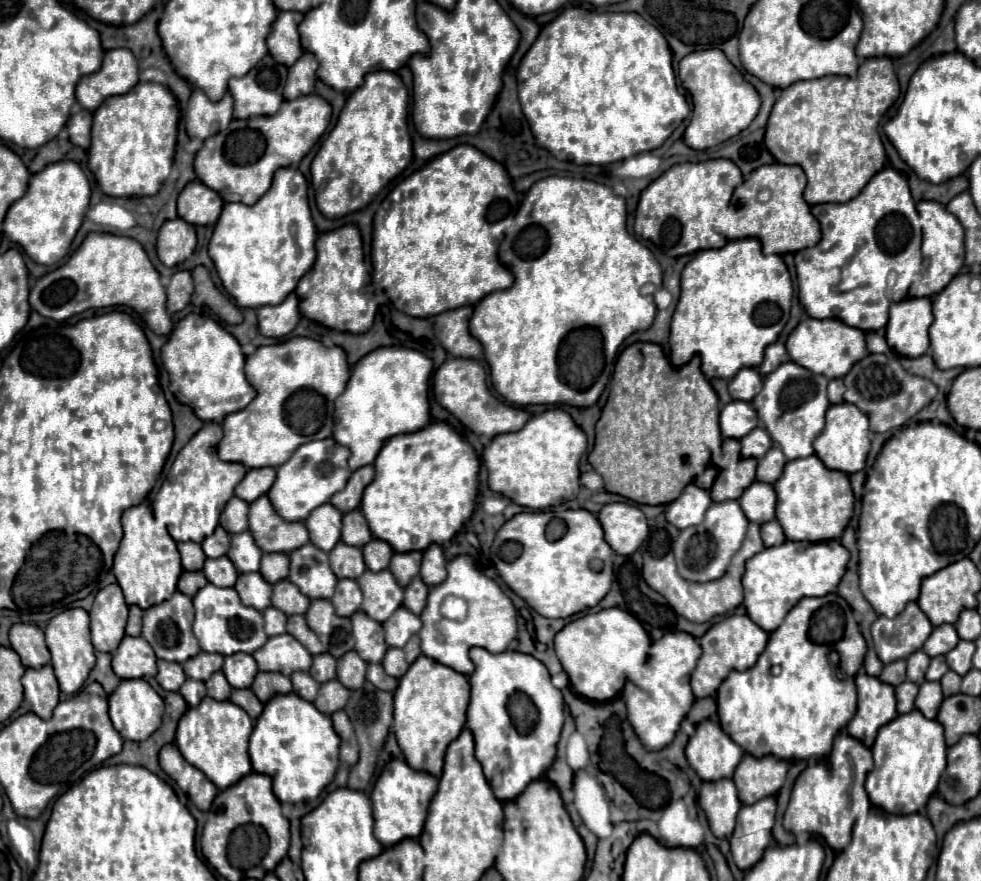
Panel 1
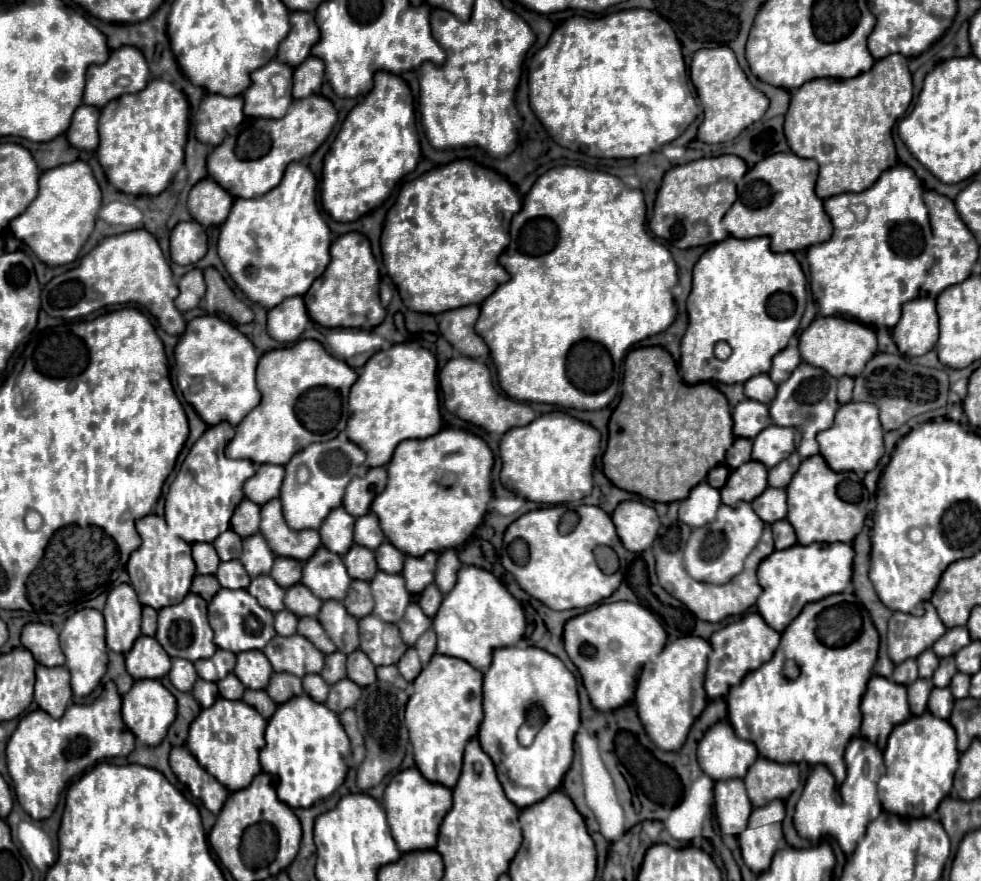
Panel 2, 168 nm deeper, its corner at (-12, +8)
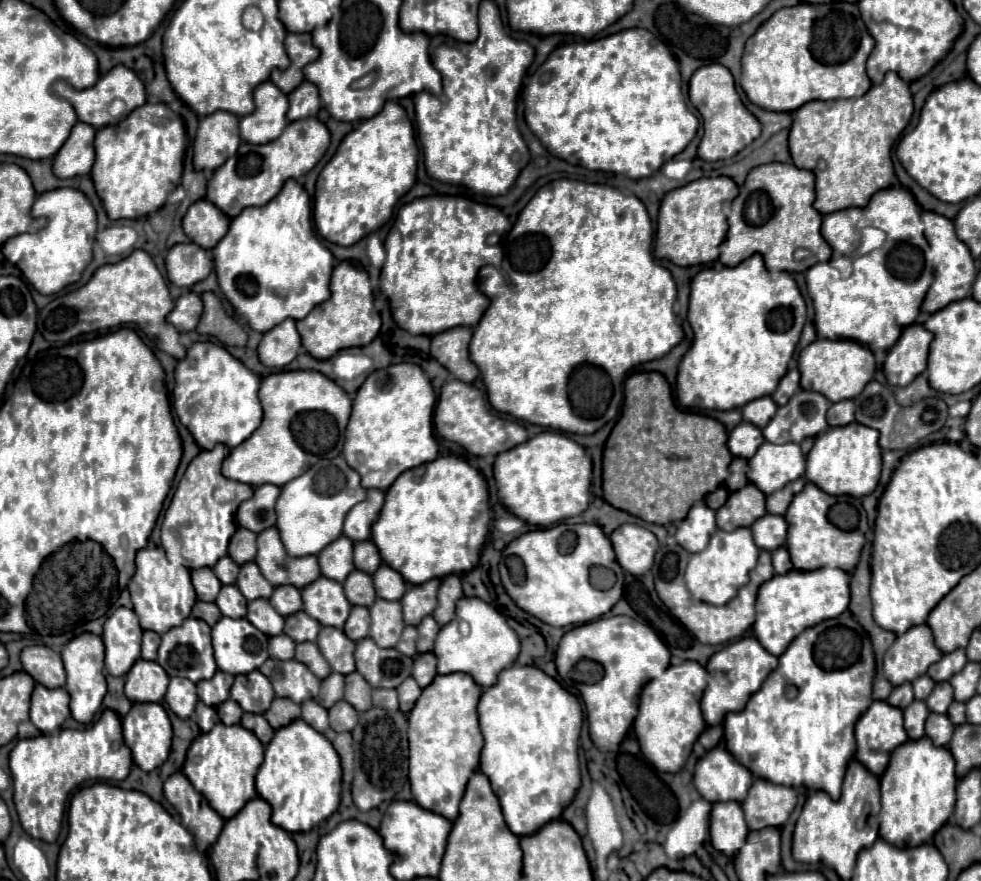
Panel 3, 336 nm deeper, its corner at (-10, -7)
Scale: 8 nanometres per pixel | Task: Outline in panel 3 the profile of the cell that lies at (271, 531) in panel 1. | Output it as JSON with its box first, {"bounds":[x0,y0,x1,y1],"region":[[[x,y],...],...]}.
{"bounds":[255,527,319,589],"region":[[[269,527],[257,535],[257,559],[255,563],[267,577],[267,581],[277,585],[295,585],[297,589],[303,589],[307,583],[315,581],[319,573],[319,563],[315,555],[305,557],[291,557],[287,555],[277,527]]]}

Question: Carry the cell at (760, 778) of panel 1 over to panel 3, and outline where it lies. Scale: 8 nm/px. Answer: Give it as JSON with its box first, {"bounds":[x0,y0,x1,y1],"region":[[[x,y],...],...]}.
{"bounds":[741,779,797,831],"region":[[[755,779],[747,799],[741,803],[751,831],[763,827],[781,827],[795,809],[797,793],[793,787],[775,785],[765,779]]]}

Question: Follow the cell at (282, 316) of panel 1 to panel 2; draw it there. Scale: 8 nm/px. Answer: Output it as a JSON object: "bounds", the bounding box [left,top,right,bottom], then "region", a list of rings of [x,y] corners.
{"bounds":[267,298,309,344],"region":[[[285,298],[279,306],[267,312],[267,334],[277,342],[291,344],[301,338],[307,322],[309,316],[305,312],[303,298]]]}

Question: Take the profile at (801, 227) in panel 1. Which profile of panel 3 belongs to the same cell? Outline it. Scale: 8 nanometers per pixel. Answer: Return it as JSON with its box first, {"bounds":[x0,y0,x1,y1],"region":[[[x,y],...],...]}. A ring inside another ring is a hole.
{"bounds":[719,163,831,273],"region":[[[767,163],[767,165],[755,167],[747,175],[747,181],[741,187],[739,195],[733,199],[731,217],[729,217],[729,231],[727,231],[727,239],[719,247],[721,249],[719,261],[723,265],[737,265],[737,263],[745,261],[747,257],[751,257],[753,253],[761,253],[765,259],[765,267],[771,273],[807,271],[815,263],[829,261],[831,247],[821,237],[821,213],[813,209],[813,201],[815,201],[815,175],[813,175],[813,171],[797,169],[793,163]],[[797,249],[805,249],[809,255],[805,259],[795,259]]]}

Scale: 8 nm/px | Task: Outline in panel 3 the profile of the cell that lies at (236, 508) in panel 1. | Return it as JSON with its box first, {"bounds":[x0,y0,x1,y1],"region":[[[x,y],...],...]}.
{"bounds":[229,527,257,563],"region":[[[239,527],[229,543],[229,555],[235,563],[247,563],[255,559],[255,539],[257,535],[245,527]]]}

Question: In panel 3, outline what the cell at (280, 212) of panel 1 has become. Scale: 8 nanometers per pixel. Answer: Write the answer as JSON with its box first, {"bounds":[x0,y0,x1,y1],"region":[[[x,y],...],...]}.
{"bounds":[213,179,335,333],"region":[[[289,179],[279,195],[263,207],[247,207],[231,221],[227,235],[213,249],[215,271],[221,291],[235,311],[247,319],[251,329],[265,333],[283,319],[303,319],[315,305],[329,299],[329,279],[335,265],[333,253],[317,239],[313,231],[312,202],[303,185]]]}

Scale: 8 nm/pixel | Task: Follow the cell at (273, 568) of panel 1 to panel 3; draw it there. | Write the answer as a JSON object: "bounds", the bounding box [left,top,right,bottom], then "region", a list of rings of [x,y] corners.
{"bounds":[269,585,303,617],"region":[[[293,585],[275,587],[275,591],[273,591],[269,601],[283,617],[287,617],[287,615],[291,615],[291,613],[295,613],[295,611],[299,611],[303,607],[301,591],[297,587],[293,587]]]}

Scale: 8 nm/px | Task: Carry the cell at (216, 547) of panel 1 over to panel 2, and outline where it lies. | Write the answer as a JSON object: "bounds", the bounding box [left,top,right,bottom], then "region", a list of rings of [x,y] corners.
{"bounds":[213,530,241,562],"region":[[[233,530],[223,532],[215,542],[213,542],[219,558],[223,562],[227,560],[237,560],[241,556],[241,536],[237,536]]]}

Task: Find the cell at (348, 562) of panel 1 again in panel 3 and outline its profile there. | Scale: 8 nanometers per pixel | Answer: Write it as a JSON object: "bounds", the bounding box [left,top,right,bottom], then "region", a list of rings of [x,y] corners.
{"bounds":[343,569,377,607],"region":[[[359,569],[351,571],[351,575],[347,575],[343,589],[345,589],[345,595],[351,605],[371,607],[371,603],[377,597],[373,583],[371,583],[371,575],[367,575],[365,571],[359,571]]]}

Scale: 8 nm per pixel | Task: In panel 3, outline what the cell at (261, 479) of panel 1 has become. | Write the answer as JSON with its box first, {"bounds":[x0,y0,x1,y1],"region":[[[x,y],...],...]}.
{"bounds":[237,485,279,533],"region":[[[263,485],[255,487],[255,495],[239,505],[237,525],[247,527],[253,533],[259,533],[275,525],[275,501],[279,497],[279,487]]]}

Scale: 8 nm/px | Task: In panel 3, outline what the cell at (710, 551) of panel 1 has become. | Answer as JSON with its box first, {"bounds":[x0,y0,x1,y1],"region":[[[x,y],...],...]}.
{"bounds":[685,527,759,605],"region":[[[739,527],[735,531],[717,529],[715,535],[711,535],[707,549],[689,557],[689,565],[685,571],[687,589],[697,601],[705,601],[711,605],[725,605],[729,599],[737,595],[737,589],[747,583],[749,579],[747,575],[755,567],[757,555],[759,547],[755,547],[749,527]]]}

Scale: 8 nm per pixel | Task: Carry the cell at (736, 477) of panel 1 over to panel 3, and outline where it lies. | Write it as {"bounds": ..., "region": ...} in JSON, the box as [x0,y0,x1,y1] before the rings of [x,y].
{"bounds":[717,483,765,531],"region":[[[747,483],[739,491],[733,491],[727,503],[717,509],[717,527],[723,531],[733,531],[735,527],[749,527],[755,519],[763,517],[765,495],[753,483]]]}

